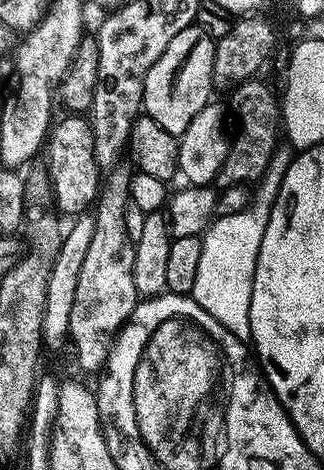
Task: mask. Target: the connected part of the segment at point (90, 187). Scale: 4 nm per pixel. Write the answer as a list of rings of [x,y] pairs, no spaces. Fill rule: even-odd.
[[[70,113],[53,124],[44,144],[45,166],[52,188],[52,199],[57,210],[63,216],[77,217],[97,200],[100,190],[100,168],[96,161],[94,134],[90,128],[90,119],[78,113]],[[87,206],[87,207],[86,207]],[[59,207],[59,208],[58,208]],[[62,211],[63,212],[62,212]]]

